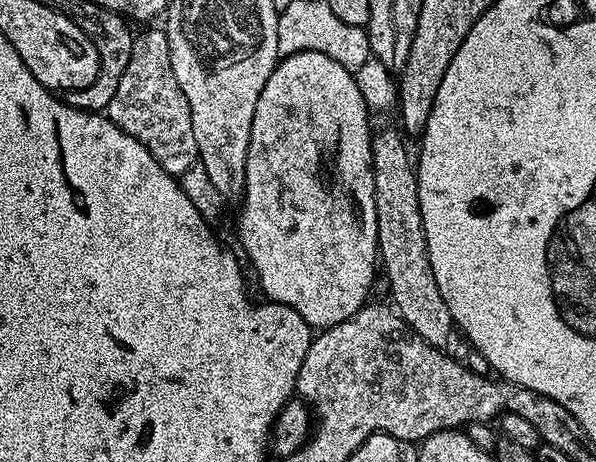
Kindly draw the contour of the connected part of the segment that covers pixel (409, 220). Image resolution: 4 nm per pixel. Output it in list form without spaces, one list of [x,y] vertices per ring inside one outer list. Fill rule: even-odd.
[[[393,125],[377,128],[372,135],[378,261],[383,276],[384,273],[388,276],[388,289],[392,292],[390,301],[401,319],[426,343],[444,347],[454,334],[450,307],[446,307],[446,299],[442,299],[442,291],[438,291],[438,279],[434,279],[434,267],[430,267],[426,231],[422,227],[418,203],[416,166],[413,158],[408,158],[405,134]]]

